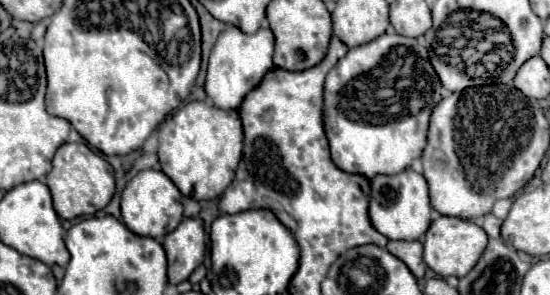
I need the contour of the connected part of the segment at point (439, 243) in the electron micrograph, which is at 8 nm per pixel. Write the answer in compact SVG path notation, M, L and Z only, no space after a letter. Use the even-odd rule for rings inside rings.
M439 216L435 222L431 222L425 240L423 240L425 252L423 260L425 264L439 276L449 278L449 276L465 276L479 260L487 246L487 234L483 228L473 224L471 220L461 220L461 218L451 218L451 216Z

